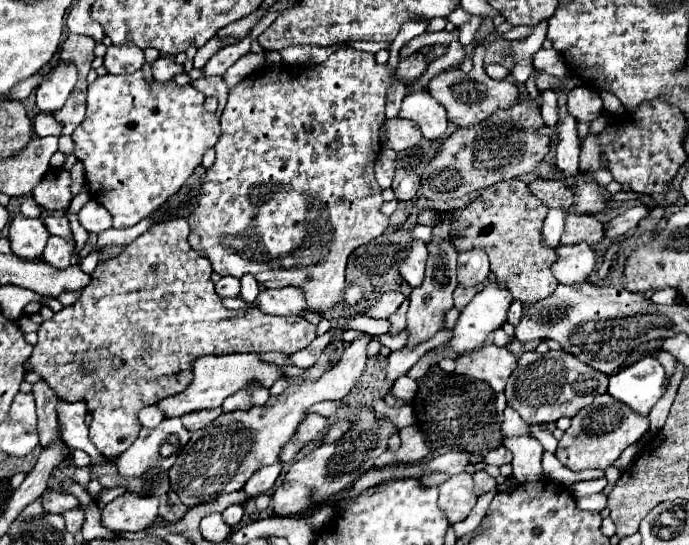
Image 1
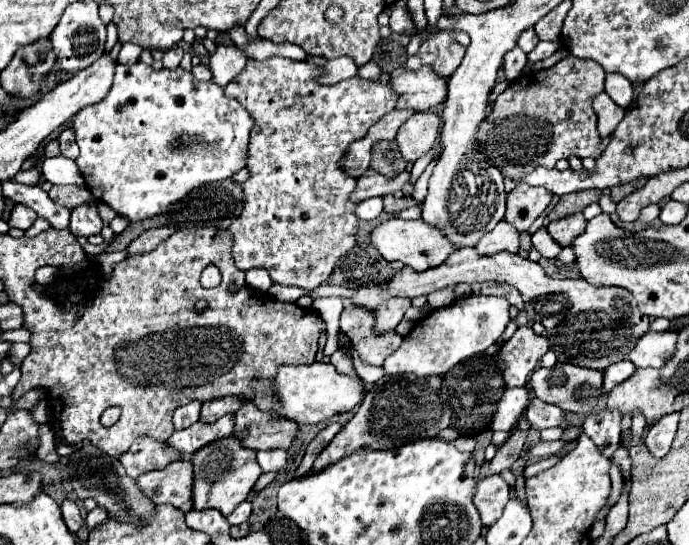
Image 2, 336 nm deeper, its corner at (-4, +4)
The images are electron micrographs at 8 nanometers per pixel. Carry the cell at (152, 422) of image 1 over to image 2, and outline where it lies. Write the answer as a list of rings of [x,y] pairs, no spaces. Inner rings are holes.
[[[189,402],[185,406],[179,406],[173,414],[173,424],[175,424],[175,430],[181,430],[181,428],[187,428],[191,426],[193,422],[199,420],[199,410],[201,410],[201,402]]]

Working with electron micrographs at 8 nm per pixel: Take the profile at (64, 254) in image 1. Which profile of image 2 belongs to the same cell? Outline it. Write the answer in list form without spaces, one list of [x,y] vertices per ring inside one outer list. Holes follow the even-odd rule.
[[[85,204],[79,206],[71,212],[71,222],[69,222],[69,232],[73,236],[93,236],[99,234],[103,228],[103,222],[97,214],[97,206],[95,204]]]

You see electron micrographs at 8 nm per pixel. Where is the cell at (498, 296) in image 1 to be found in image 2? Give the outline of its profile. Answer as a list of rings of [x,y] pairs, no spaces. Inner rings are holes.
[[[467,296],[453,304],[435,310],[427,318],[419,320],[411,334],[403,338],[403,344],[385,360],[385,374],[415,374],[415,376],[441,376],[447,374],[455,364],[475,354],[485,352],[499,340],[507,328],[509,300],[503,296]]]

